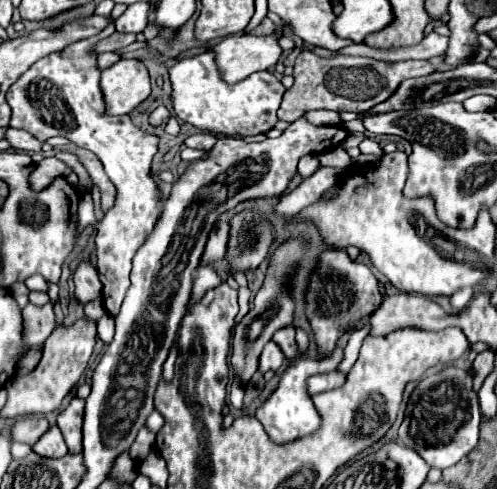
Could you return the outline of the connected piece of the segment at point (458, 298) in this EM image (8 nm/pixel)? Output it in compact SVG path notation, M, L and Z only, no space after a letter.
M465 289L465 291L457 291L457 293L453 293L451 295L451 307L453 309L463 309L465 305L467 305L467 301L471 299L471 295L473 295L473 291L471 289Z

